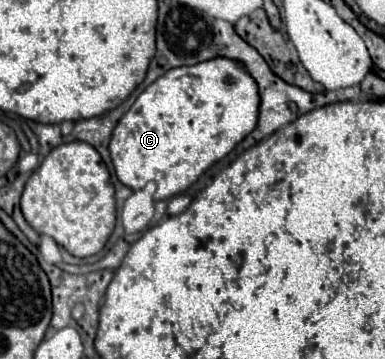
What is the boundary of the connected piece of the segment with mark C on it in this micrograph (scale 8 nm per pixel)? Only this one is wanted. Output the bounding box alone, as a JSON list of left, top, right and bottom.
[108,57,260,201]

